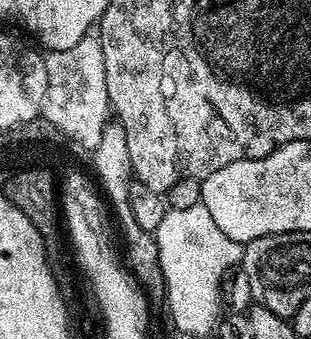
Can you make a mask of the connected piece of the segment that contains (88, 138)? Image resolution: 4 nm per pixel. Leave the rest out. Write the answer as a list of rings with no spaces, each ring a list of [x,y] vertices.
[[[90,33],[84,35],[79,41],[79,45],[71,45],[71,49],[66,51],[54,51],[45,55],[45,64],[47,65],[47,96],[50,98],[50,106],[48,107],[49,119],[56,123],[55,129],[60,132],[66,140],[70,142],[78,143],[85,153],[93,153],[96,148],[103,141],[104,129],[111,122],[111,108],[109,105],[109,98],[107,97],[107,77],[103,73],[103,45],[100,38],[96,34]]]

